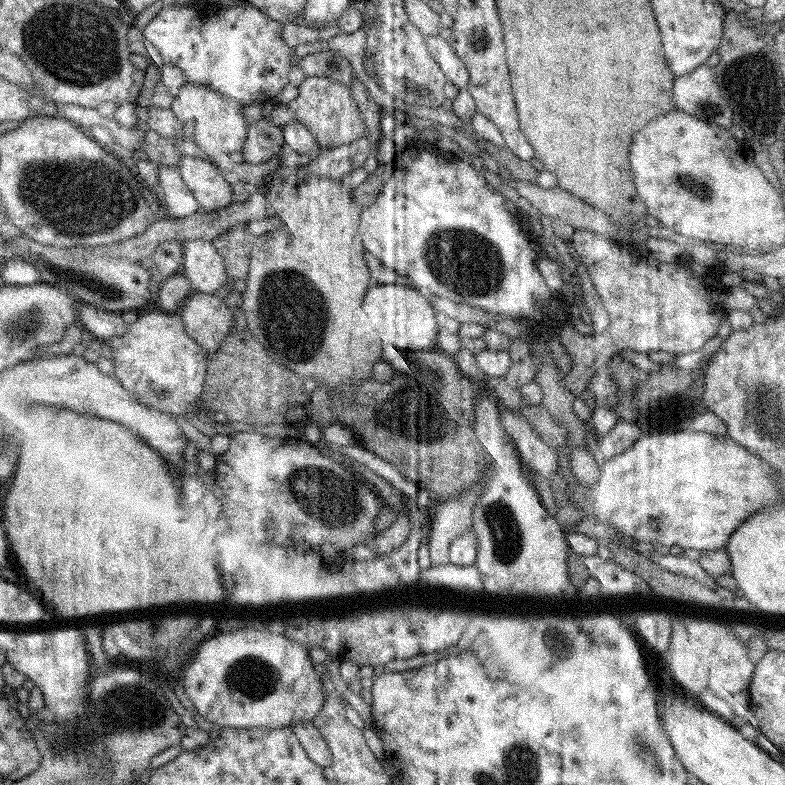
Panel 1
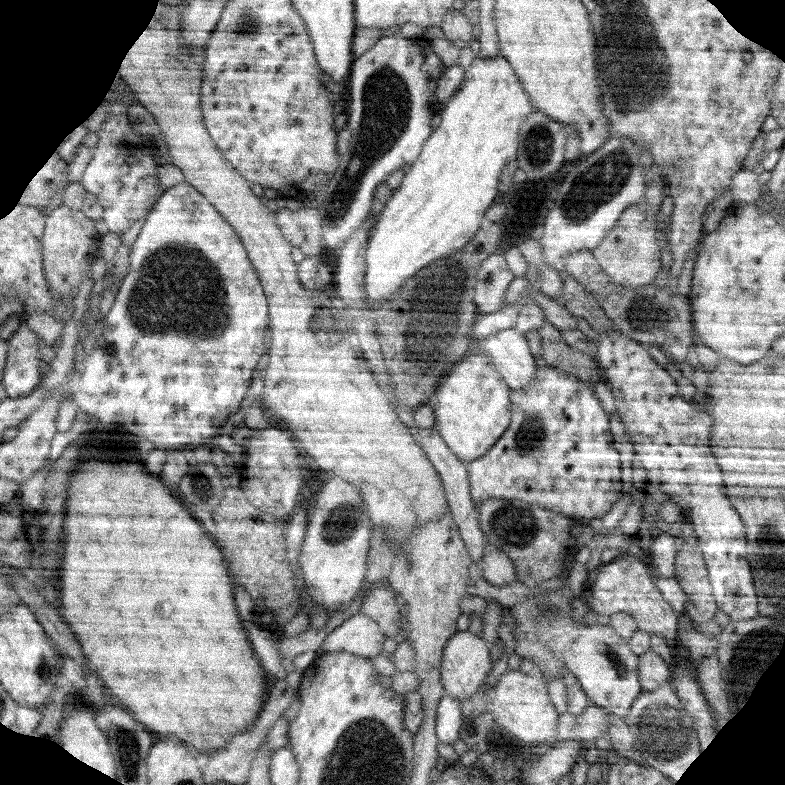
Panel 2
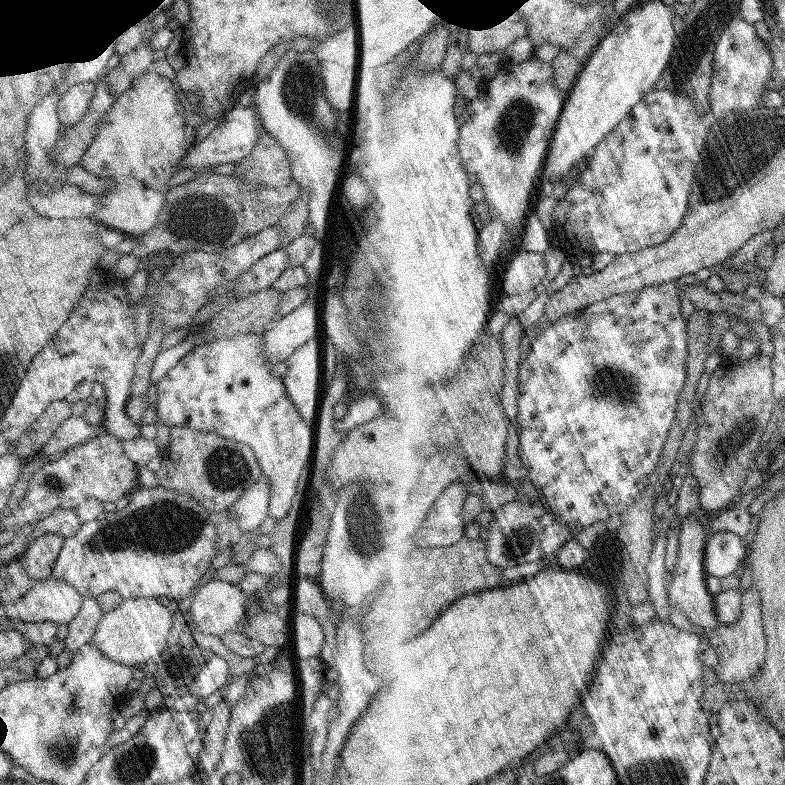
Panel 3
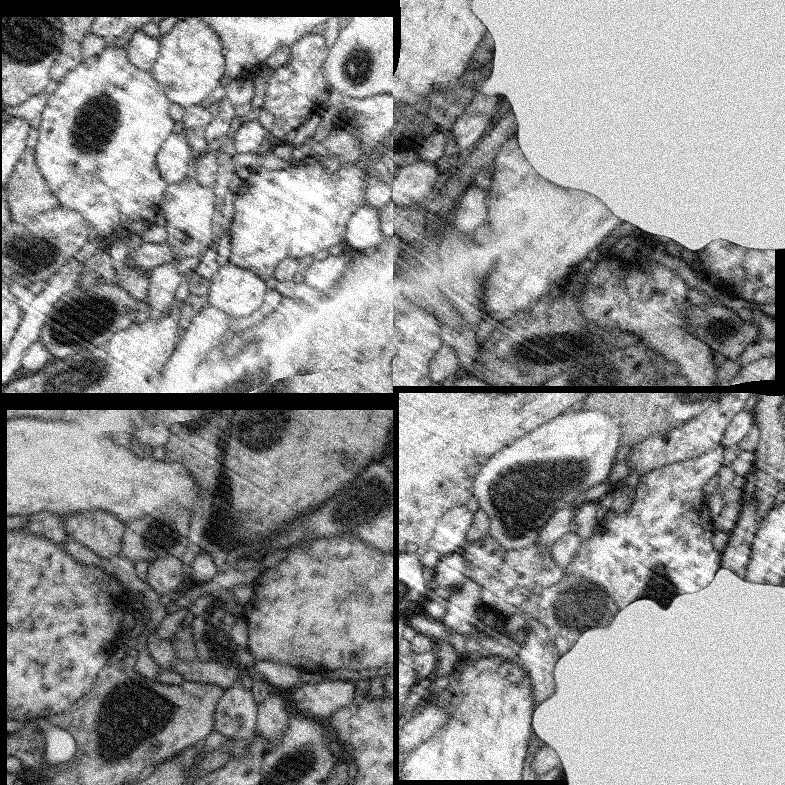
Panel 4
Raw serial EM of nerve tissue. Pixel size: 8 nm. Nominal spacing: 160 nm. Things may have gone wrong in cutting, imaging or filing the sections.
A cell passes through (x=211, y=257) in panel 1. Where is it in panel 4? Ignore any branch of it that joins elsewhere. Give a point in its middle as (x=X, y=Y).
(x=237, y=290)

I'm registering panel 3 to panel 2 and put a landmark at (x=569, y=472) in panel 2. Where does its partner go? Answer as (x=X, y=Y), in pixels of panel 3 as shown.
(x=212, y=395)

